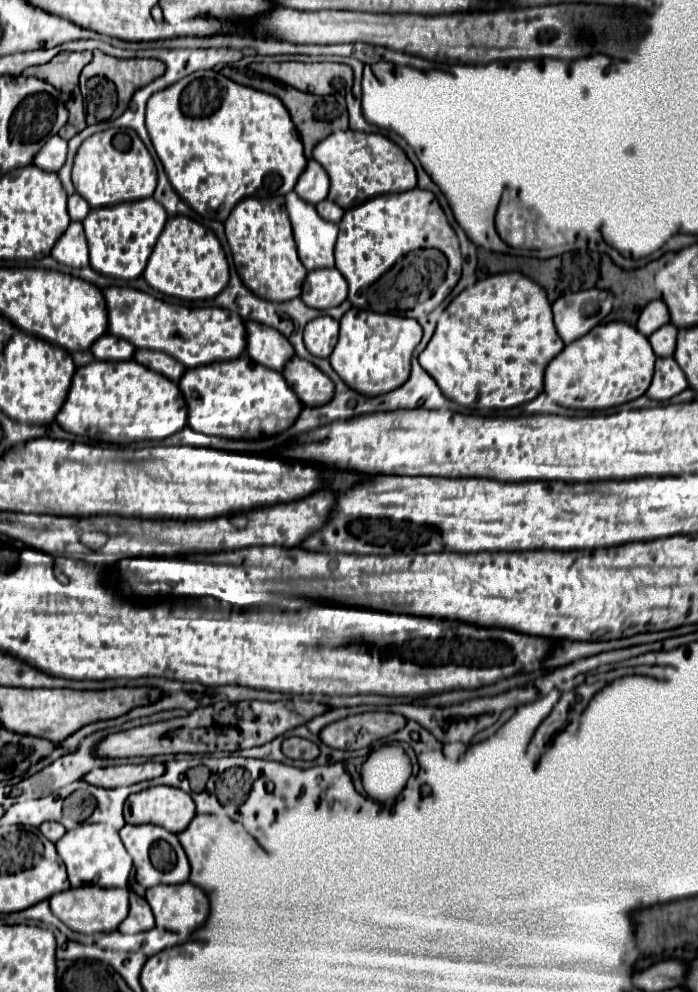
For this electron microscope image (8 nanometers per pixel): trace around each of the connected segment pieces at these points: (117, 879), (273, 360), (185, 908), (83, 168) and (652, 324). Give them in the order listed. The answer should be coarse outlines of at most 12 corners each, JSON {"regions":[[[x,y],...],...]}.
{"regions":[[[68,830],[56,850],[72,886],[126,888],[132,870],[118,830]],[[246,322],[248,356],[282,372],[292,344],[274,328]],[[190,882],[148,888],[156,926],[176,934],[200,928],[206,892]],[[134,130],[82,142],[72,182],[90,208],[150,198],[156,166]],[[654,300],[642,310],[636,328],[650,336],[670,322],[668,306]]]}

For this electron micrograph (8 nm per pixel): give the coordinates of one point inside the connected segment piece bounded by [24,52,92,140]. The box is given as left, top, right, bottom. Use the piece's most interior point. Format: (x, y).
(63, 71)

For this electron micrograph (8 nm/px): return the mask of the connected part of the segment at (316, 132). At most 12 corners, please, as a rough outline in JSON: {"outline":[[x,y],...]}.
{"outline":[[268,76],[238,82],[282,100],[310,160],[314,146],[348,130],[342,96],[312,96]]}

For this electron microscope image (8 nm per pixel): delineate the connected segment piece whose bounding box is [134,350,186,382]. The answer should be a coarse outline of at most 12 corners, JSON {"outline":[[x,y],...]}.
{"outline":[[136,350],[134,360],[178,382],[186,368],[172,356]]}

